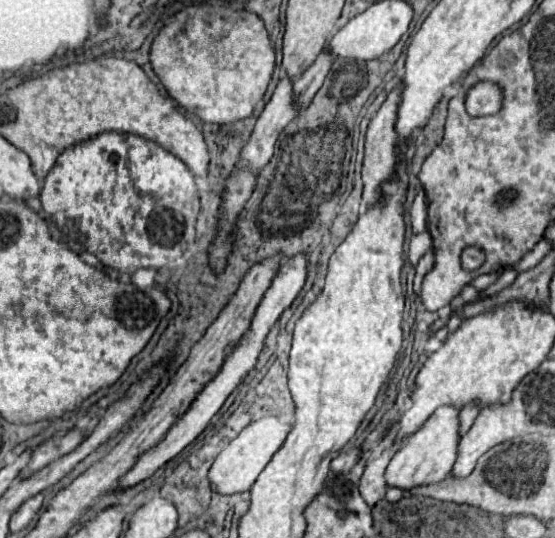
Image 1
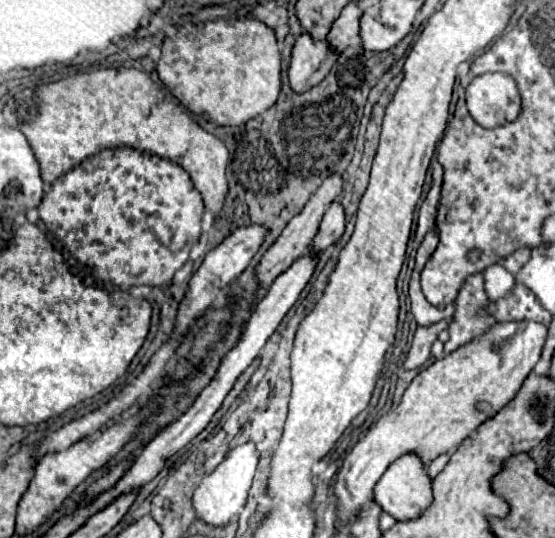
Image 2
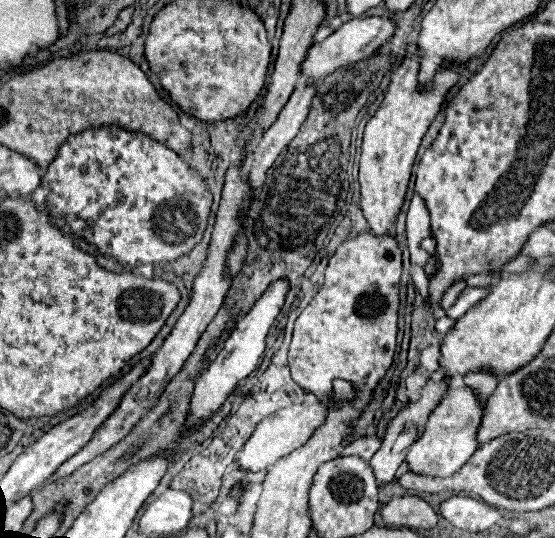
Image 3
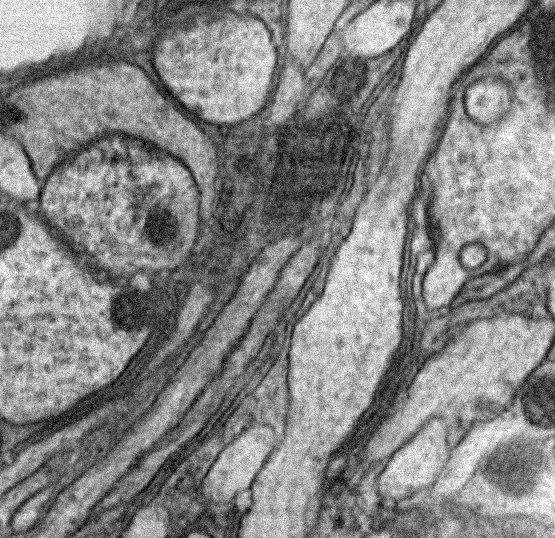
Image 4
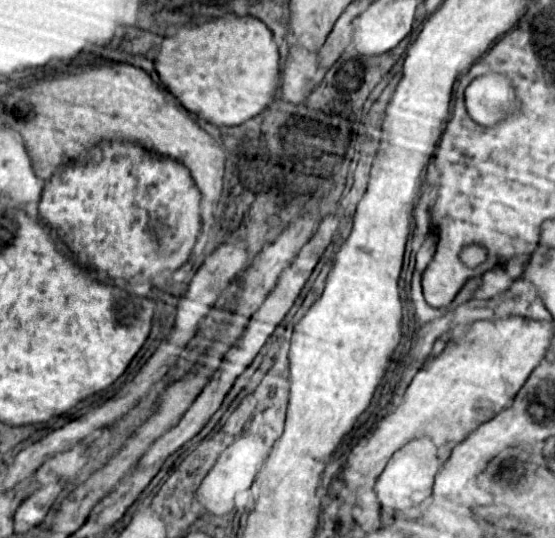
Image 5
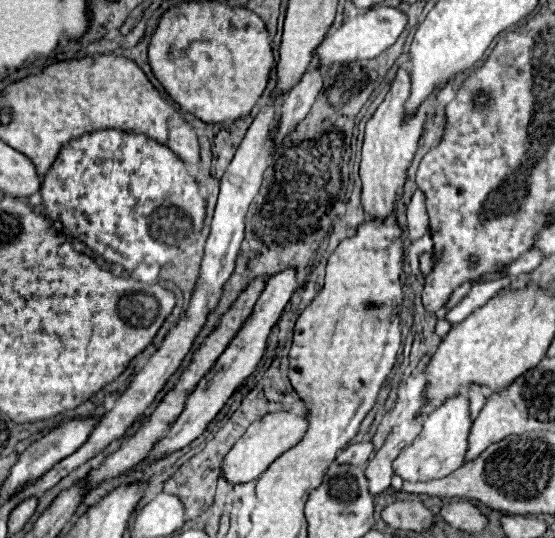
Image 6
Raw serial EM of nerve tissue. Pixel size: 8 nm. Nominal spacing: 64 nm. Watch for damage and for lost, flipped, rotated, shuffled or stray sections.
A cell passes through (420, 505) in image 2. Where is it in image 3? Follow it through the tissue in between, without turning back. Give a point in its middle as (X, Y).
(450, 440)

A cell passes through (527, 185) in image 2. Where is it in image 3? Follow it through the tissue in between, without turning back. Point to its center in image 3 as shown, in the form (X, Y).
(536, 131)

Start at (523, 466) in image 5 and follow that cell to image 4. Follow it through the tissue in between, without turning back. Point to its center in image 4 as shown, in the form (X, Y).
(525, 479)

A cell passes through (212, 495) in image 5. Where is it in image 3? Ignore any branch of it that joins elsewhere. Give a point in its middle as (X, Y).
(281, 433)

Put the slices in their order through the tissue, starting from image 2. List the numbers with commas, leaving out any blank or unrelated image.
2, 5, 4, 1, 6, 3

